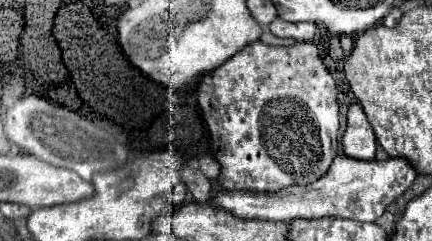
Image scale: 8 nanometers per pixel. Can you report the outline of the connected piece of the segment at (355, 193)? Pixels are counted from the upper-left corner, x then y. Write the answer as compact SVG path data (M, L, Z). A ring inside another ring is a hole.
M336 156L330 164L330 170L312 184L306 186L288 186L278 192L256 194L256 192L220 192L212 204L224 208L240 218L260 218L260 220L296 220L296 218L352 218L360 222L378 220L386 206L396 200L416 178L416 170L404 158L388 158L384 162L364 162L346 156Z

